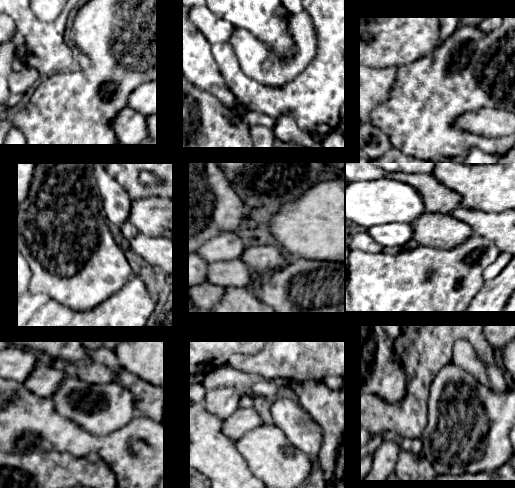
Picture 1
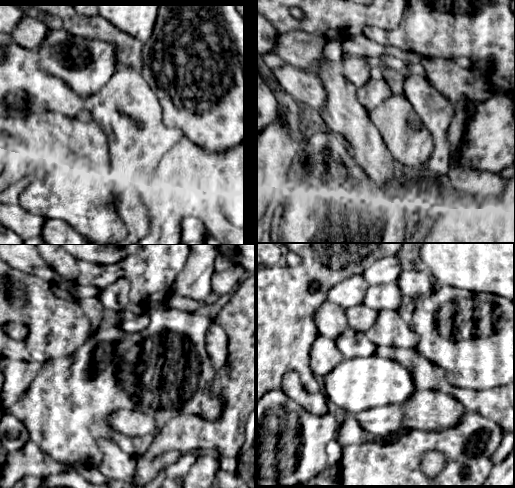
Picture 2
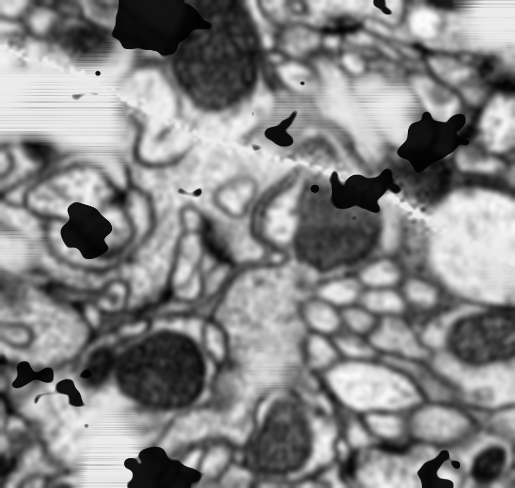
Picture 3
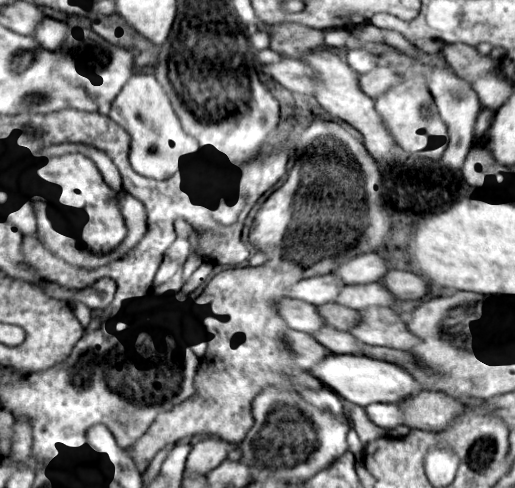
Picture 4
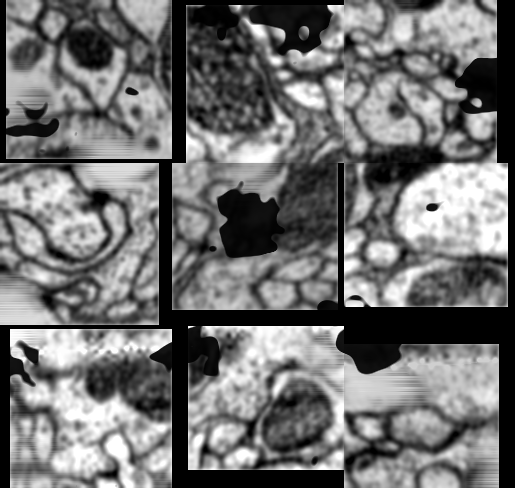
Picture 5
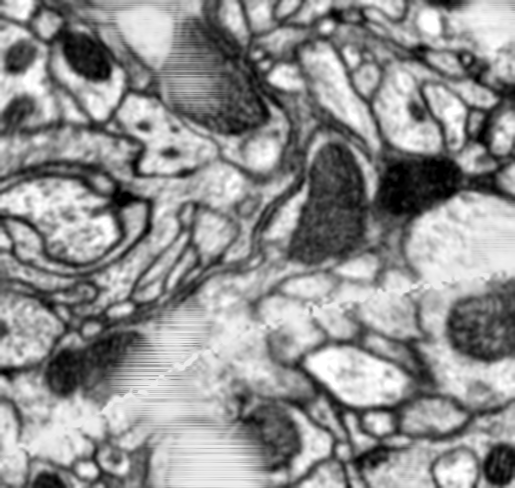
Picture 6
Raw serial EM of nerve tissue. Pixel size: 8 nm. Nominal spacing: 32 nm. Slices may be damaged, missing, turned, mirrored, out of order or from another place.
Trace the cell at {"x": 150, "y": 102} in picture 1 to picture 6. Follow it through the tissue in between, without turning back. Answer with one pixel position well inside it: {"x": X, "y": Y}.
{"x": 319, "y": 283}

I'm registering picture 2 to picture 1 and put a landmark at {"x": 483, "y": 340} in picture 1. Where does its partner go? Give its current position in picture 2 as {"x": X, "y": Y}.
{"x": 311, "y": 370}

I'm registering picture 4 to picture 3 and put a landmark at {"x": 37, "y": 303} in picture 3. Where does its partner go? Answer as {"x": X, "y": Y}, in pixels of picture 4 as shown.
{"x": 32, "y": 301}

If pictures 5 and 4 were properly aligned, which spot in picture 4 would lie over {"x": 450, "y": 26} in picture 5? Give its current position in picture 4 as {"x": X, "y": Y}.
{"x": 500, "y": 15}

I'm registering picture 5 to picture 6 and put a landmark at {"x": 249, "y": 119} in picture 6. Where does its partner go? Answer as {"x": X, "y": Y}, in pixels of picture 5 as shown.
{"x": 248, "y": 122}

